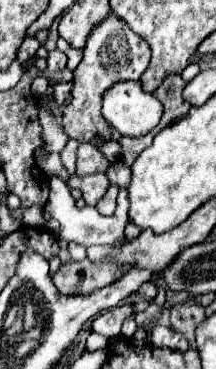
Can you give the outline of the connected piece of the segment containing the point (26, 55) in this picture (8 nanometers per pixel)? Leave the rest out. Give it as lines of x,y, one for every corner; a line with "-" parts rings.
25,38
23,40
23,44
21,44
21,48
19,48
19,54
17,54
17,60
23,64
23,62
27,62
31,56
35,56
35,52
37,52
37,48
41,46
41,42
37,40
37,38

